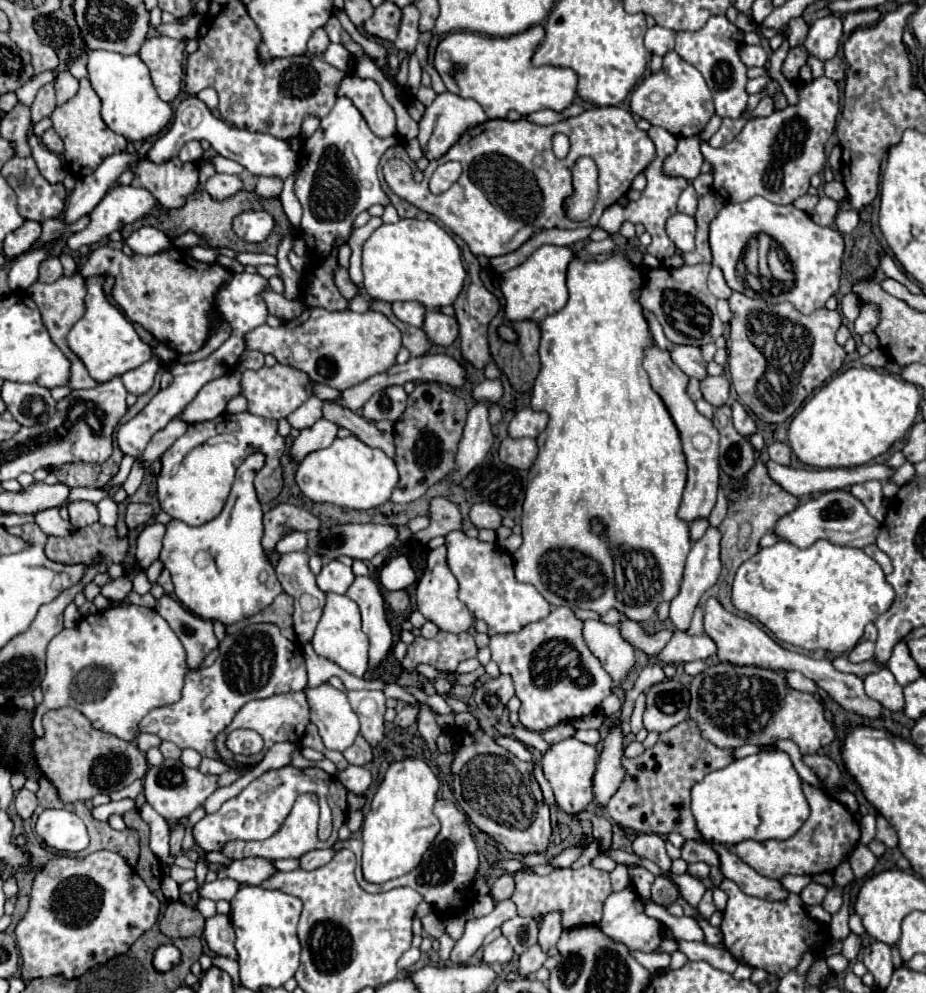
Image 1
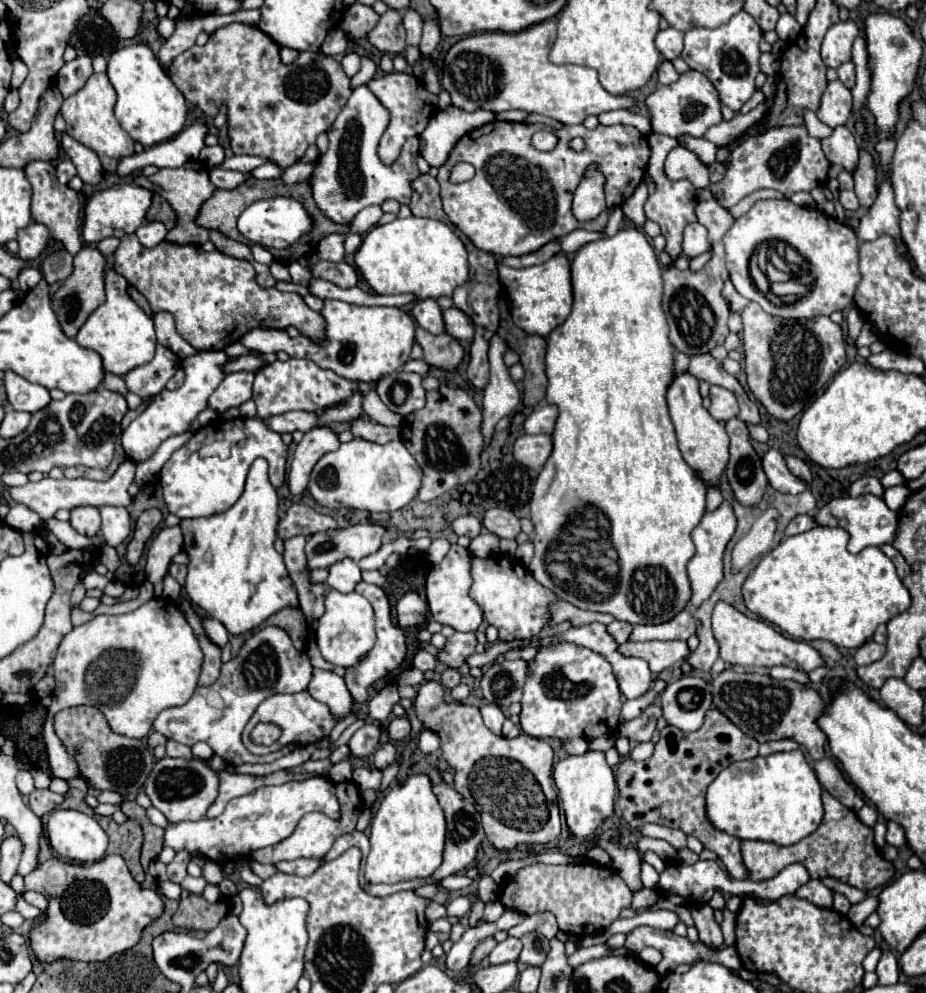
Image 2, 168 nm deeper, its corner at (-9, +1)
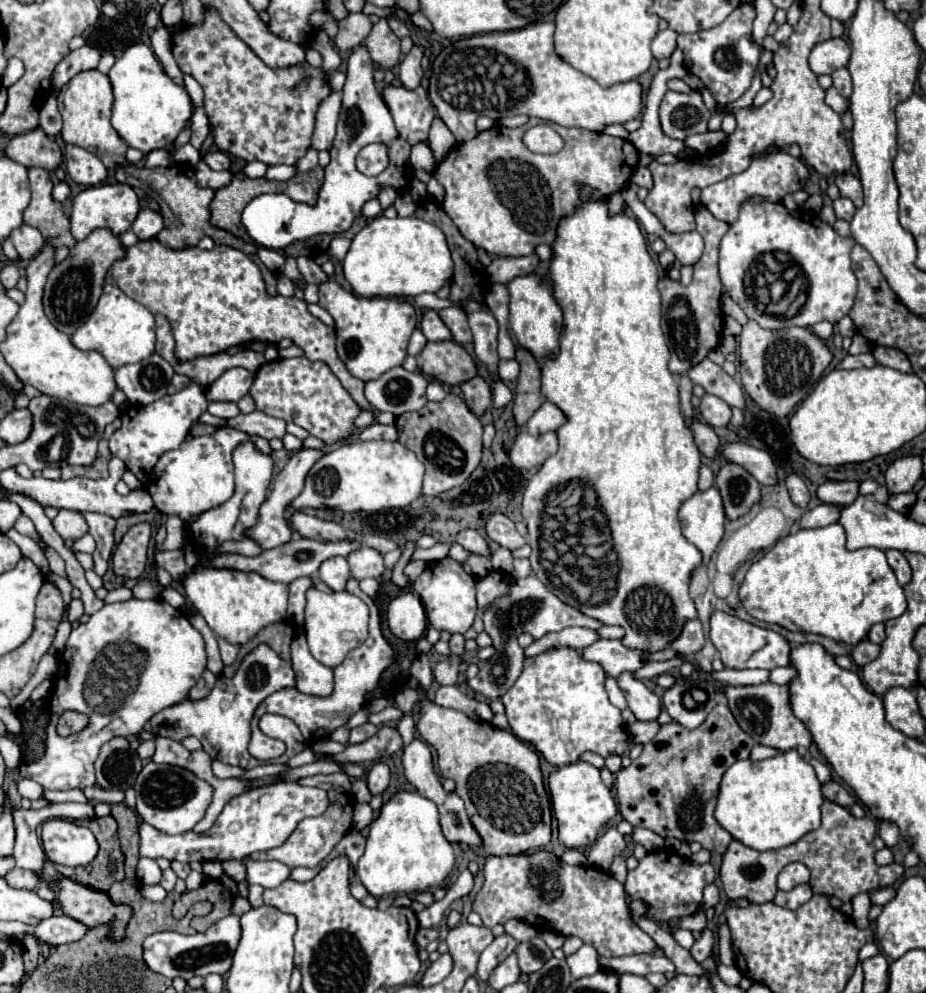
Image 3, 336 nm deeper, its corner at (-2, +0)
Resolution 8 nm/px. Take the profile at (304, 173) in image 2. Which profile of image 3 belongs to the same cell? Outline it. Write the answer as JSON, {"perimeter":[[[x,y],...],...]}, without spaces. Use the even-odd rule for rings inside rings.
{"perimeter":[[[310,148],[306,152],[306,156],[302,160],[298,160],[298,164],[296,164],[298,172],[308,172],[308,170],[312,170],[316,166],[318,166],[318,150],[314,150],[314,148]]]}

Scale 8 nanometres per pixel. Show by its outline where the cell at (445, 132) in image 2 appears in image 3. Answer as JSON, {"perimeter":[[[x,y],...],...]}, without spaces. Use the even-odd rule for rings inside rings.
{"perimeter":[[[426,142],[412,146],[410,166],[412,166],[414,170],[428,170],[428,172],[432,172],[432,170],[436,168],[436,160],[434,160],[432,150],[430,150],[430,146],[428,146]]]}

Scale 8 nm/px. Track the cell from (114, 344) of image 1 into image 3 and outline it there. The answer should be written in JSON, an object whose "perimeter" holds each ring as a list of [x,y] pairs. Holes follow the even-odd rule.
{"perimeter":[[[106,284],[96,310],[90,314],[86,324],[82,324],[72,334],[72,342],[80,350],[100,352],[112,368],[140,362],[154,352],[154,344],[156,344],[154,316],[142,304],[128,298],[118,286]]]}

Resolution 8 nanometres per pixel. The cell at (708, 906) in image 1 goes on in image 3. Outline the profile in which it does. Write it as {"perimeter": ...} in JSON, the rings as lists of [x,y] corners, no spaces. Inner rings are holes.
{"perimeter":[[[716,884],[706,886],[706,888],[704,888],[702,908],[704,908],[704,910],[706,910],[706,908],[712,908],[712,906],[716,906],[716,904],[718,904],[718,900],[720,900],[720,896],[718,896],[718,888],[716,888]]]}

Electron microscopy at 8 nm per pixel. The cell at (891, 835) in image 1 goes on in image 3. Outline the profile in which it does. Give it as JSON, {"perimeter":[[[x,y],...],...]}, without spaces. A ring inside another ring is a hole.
{"perimeter":[[[880,822],[880,826],[878,826],[878,836],[884,840],[884,844],[890,848],[890,846],[894,846],[896,842],[898,842],[898,836],[900,836],[900,832],[898,832],[898,826],[894,824],[894,822]]]}

